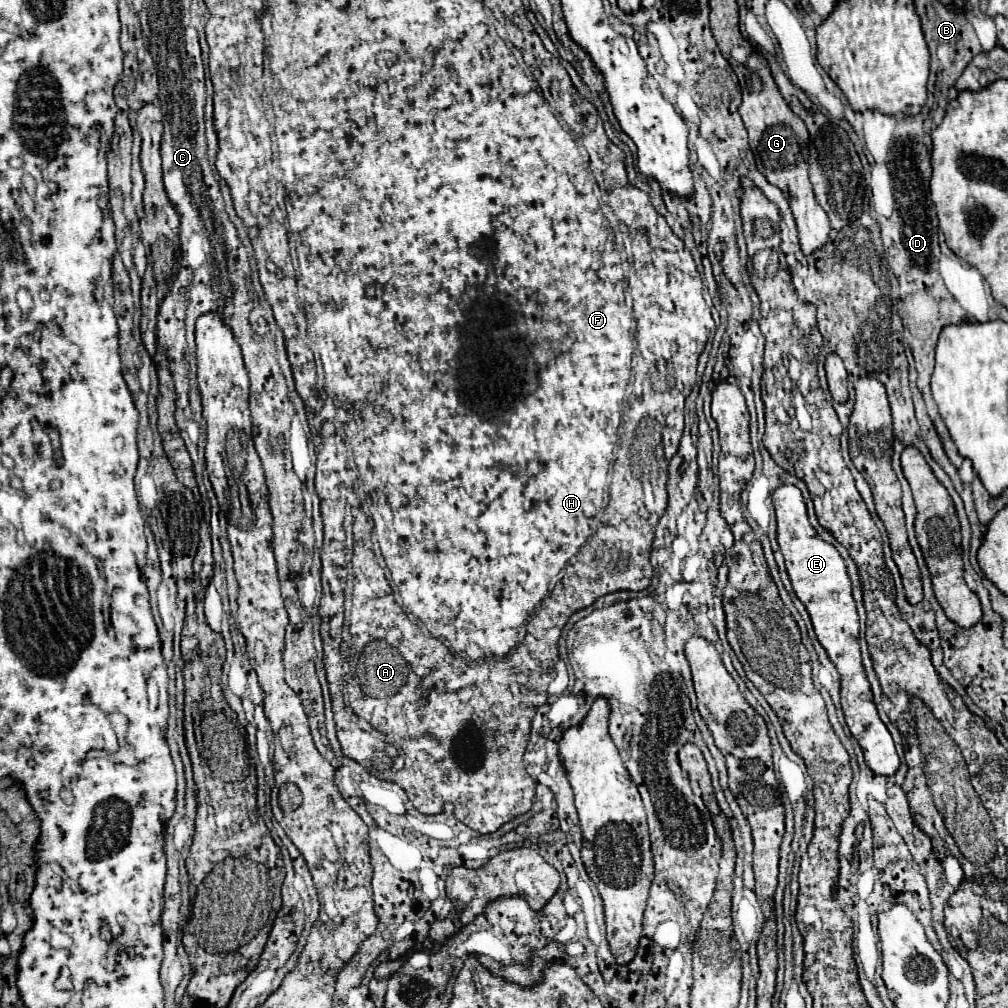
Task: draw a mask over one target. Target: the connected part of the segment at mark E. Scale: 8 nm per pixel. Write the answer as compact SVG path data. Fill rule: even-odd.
M784 484L776 488L772 494L772 502L776 508L776 522L778 522L778 546L786 560L786 570L792 588L800 598L800 602L804 602L812 618L816 638L824 646L828 658L832 660L832 664L840 674L840 684L842 684L840 704L844 710L846 724L852 736L858 740L868 768L874 774L892 776L896 774L900 760L894 750L892 736L876 712L876 706L872 702L872 690L862 668L860 646L858 646L858 614L856 614L856 604L852 598L850 578L844 560L840 558L838 550L832 544L820 540L816 530L810 526L802 494L796 486Z

